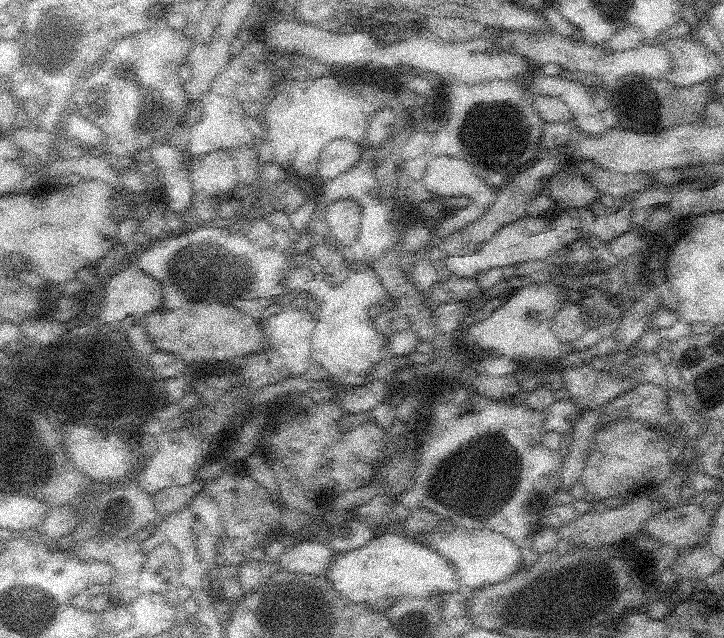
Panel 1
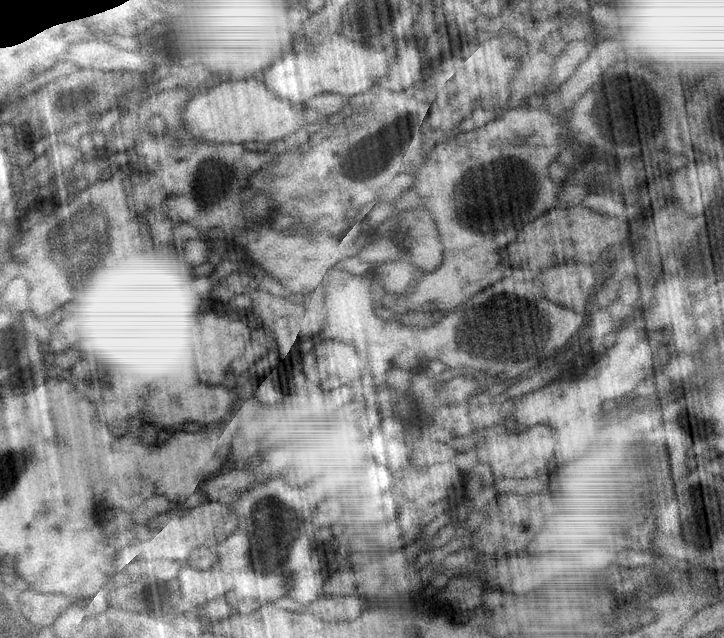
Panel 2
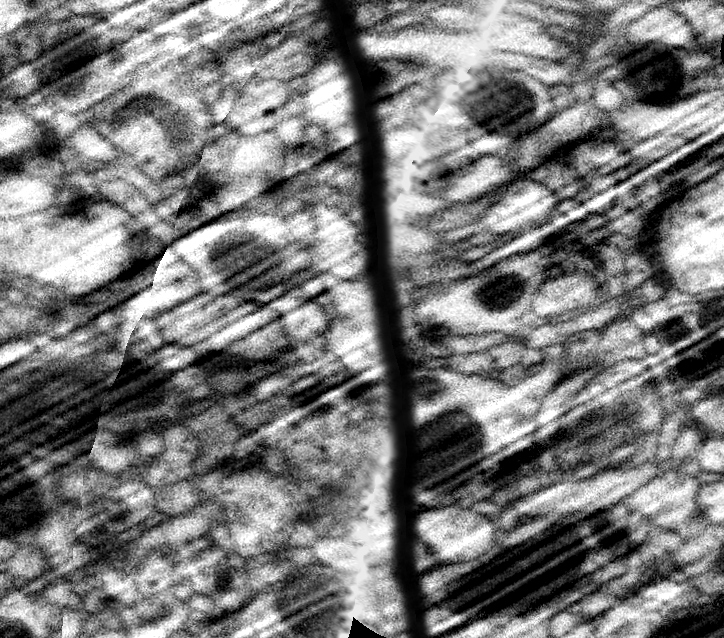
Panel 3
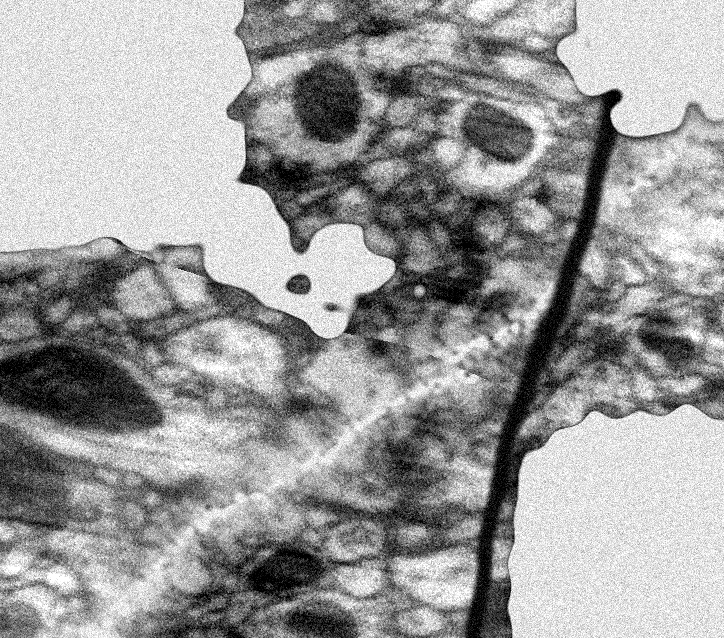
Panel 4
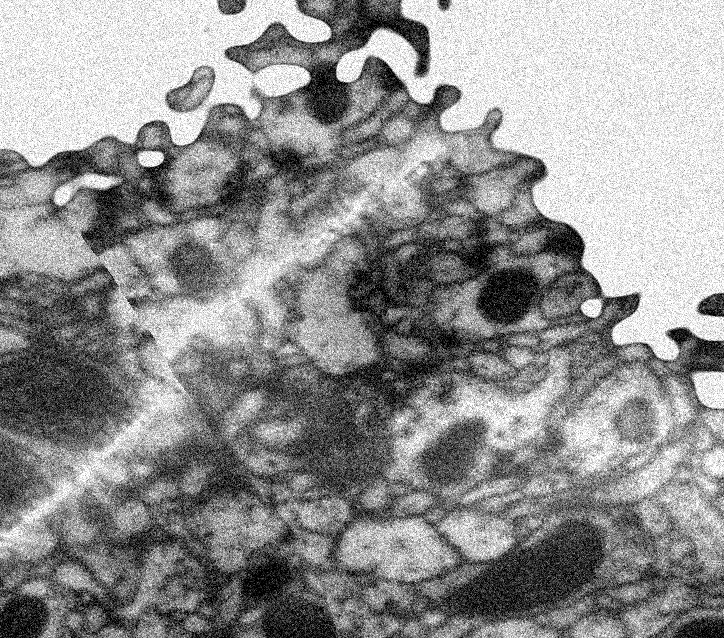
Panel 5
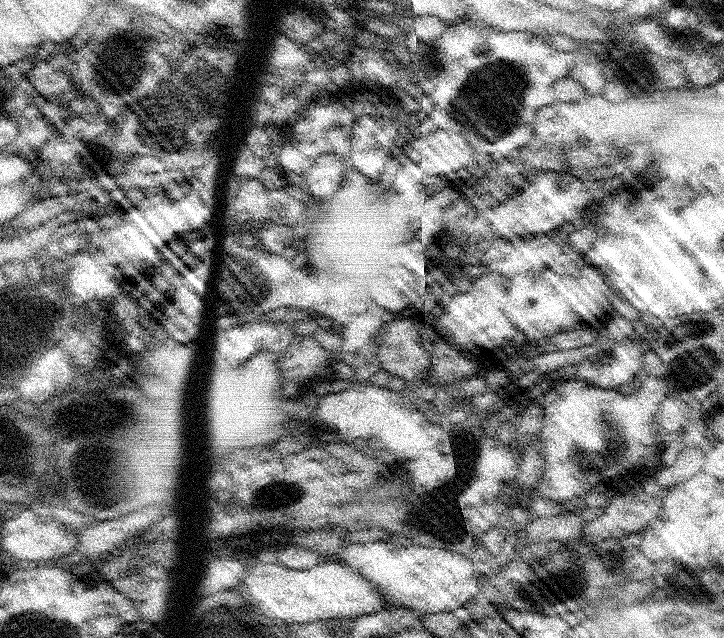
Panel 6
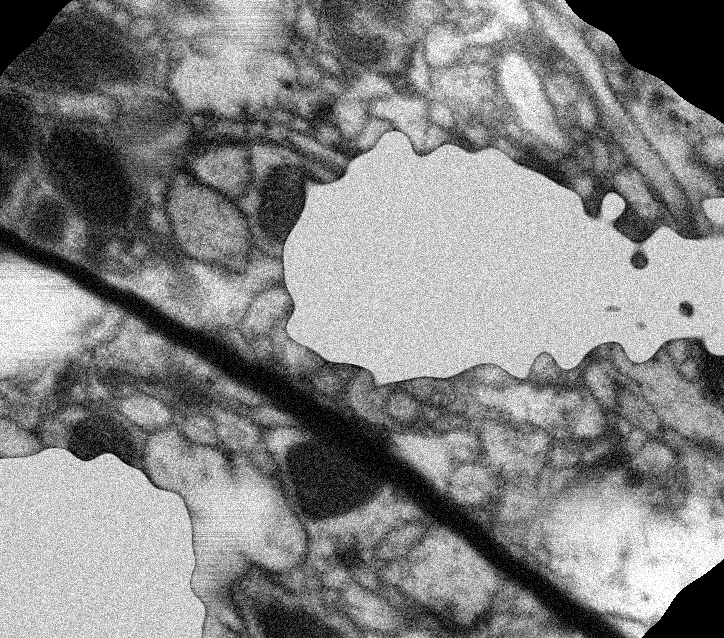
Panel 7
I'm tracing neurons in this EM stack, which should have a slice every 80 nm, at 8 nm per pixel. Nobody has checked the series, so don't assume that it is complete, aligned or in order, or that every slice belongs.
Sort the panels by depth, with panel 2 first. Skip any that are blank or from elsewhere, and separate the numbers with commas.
2, 6, 7, 1, 3, 5, 4

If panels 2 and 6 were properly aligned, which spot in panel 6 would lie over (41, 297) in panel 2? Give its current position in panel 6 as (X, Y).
(646, 404)

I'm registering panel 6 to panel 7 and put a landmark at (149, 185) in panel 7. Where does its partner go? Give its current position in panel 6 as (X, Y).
(151, 381)

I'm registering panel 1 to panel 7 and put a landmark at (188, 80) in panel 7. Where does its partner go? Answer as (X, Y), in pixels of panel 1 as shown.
(49, 261)

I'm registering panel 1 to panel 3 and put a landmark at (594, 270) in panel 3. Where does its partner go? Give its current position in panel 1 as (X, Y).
(610, 295)

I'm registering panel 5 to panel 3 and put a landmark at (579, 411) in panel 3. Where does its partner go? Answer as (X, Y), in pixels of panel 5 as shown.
(588, 415)

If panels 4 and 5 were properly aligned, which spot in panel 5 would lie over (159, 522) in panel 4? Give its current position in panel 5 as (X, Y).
(160, 514)

